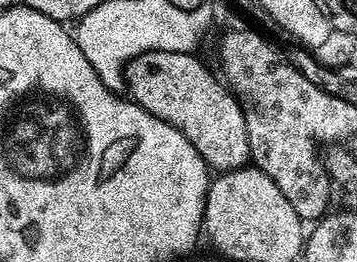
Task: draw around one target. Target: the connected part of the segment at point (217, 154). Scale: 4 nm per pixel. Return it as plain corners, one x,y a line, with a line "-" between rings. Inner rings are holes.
143,52
140,56
133,57
123,69
126,94
137,105
153,113
153,117
161,117
161,121
180,131
189,141
189,145
197,149
197,153
207,162
212,172
235,171
239,167
248,166
251,154
244,104
232,94
228,84
217,75
215,77
198,57
198,54
185,52

